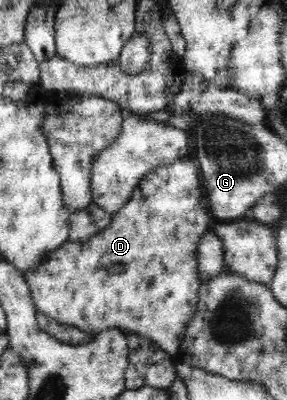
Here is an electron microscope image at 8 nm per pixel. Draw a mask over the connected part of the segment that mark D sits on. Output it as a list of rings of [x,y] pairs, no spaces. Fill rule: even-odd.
[[[186,158],[184,160],[175,160],[173,164],[167,164],[167,166],[161,166],[155,168],[155,170],[151,170],[151,172],[143,176],[143,180],[136,186],[131,200],[129,200],[119,212],[114,214],[111,224],[103,229],[103,232],[91,236],[89,241],[65,242],[65,244],[53,251],[51,255],[47,256],[46,259],[43,259],[41,264],[25,271],[24,277],[30,286],[36,312],[49,316],[63,325],[77,327],[92,336],[93,334],[106,331],[107,329],[123,329],[127,332],[133,332],[153,340],[153,342],[157,343],[167,354],[177,359],[181,342],[183,342],[185,332],[187,332],[187,324],[193,321],[194,315],[196,314],[195,306],[197,306],[199,287],[202,283],[201,278],[199,278],[199,269],[197,269],[196,254],[198,252],[201,236],[213,228],[213,224],[211,224],[211,218],[213,217],[210,215],[210,212],[207,212],[207,210],[201,206],[201,196],[203,196],[205,191],[204,185],[200,182],[200,170],[198,167],[195,160]]]

